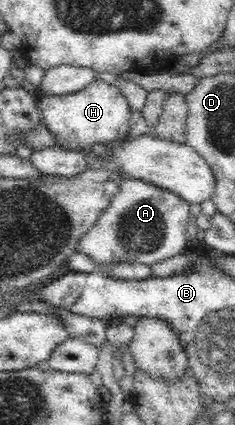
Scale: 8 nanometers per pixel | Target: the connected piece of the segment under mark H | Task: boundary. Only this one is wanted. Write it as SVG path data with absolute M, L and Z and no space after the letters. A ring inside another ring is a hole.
M97 78L94 82L90 82L86 88L82 88L82 90L73 94L62 96L38 94L37 99L43 121L46 123L48 130L55 136L57 146L61 149L69 151L86 150L86 148L92 148L96 144L110 144L110 142L116 142L116 140L123 140L129 133L131 108L126 98L120 93L119 88L106 83L102 79Z

